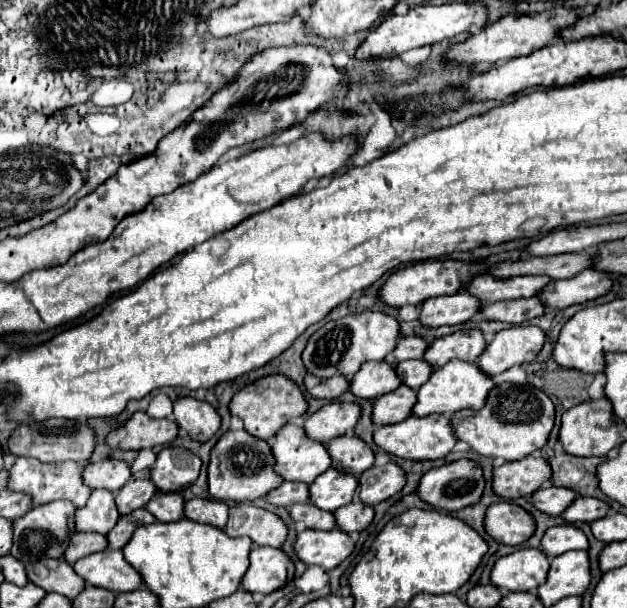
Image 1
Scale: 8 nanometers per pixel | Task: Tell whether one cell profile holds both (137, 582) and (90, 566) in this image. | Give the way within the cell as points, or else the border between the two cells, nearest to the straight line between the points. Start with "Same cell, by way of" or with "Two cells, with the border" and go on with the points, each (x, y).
Same cell, by way of (116, 574), (91, 565)

